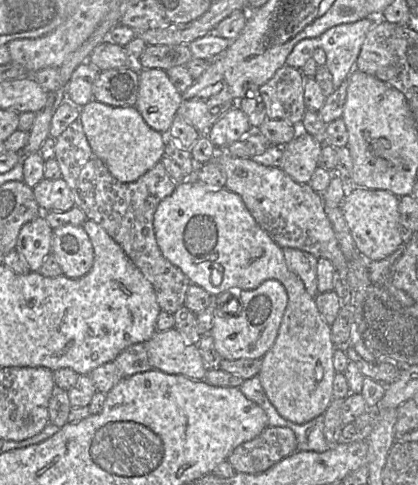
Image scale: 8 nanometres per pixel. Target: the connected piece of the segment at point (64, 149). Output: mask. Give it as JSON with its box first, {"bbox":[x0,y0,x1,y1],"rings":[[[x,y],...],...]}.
{"bbox":[55,118,189,314],"rings":[[[78,118],[57,138],[55,159],[62,177],[69,186],[75,206],[102,226],[118,243],[131,261],[152,284],[161,310],[174,314],[184,306],[189,278],[162,254],[154,231],[154,214],[159,203],[176,189],[164,165],[159,161],[151,170],[132,183],[122,183],[114,178],[104,163],[92,151],[83,126]]]}

